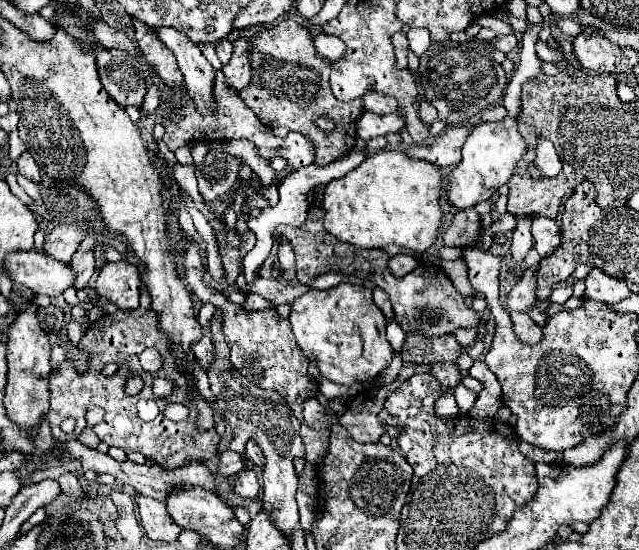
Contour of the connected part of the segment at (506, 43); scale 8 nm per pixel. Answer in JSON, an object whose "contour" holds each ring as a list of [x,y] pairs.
{"contour":[[[509,34],[509,36],[495,36],[495,38],[491,40],[491,46],[493,46],[495,50],[501,50],[503,54],[511,52],[517,44],[519,44],[519,42],[517,42],[515,34]]]}

